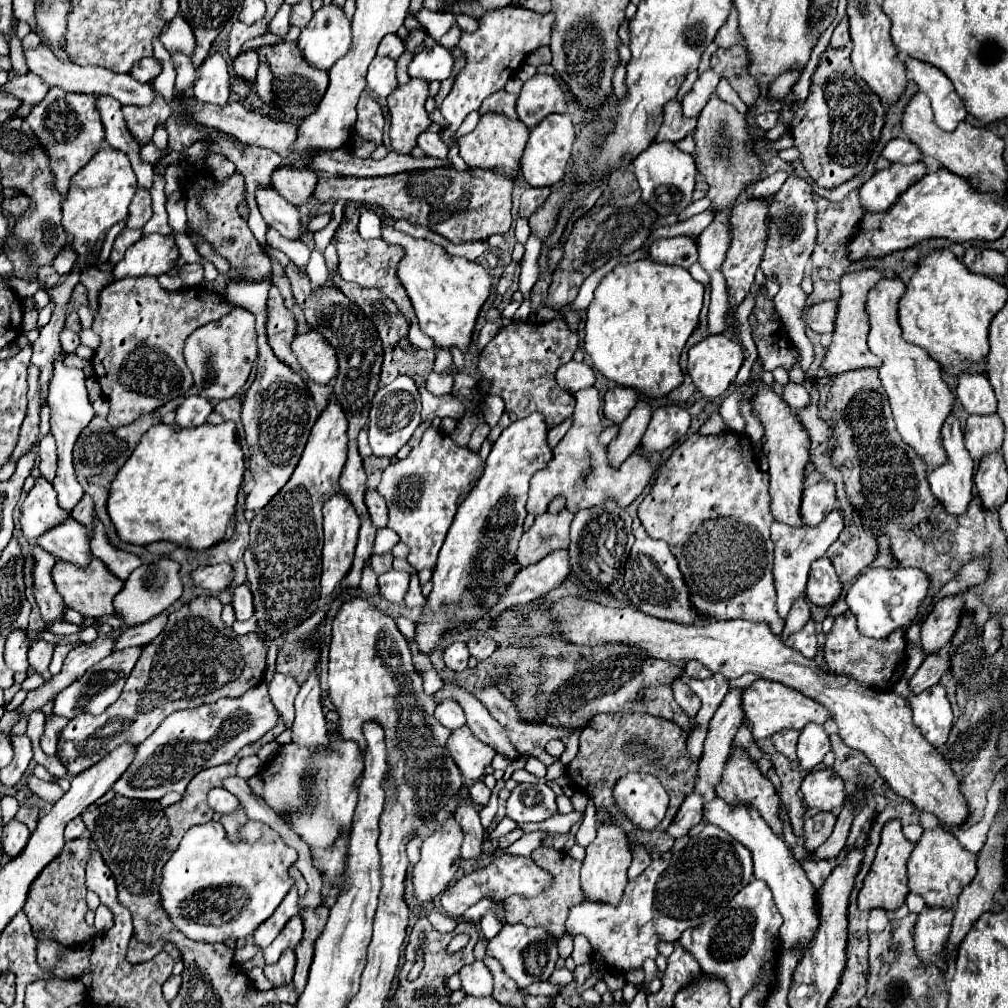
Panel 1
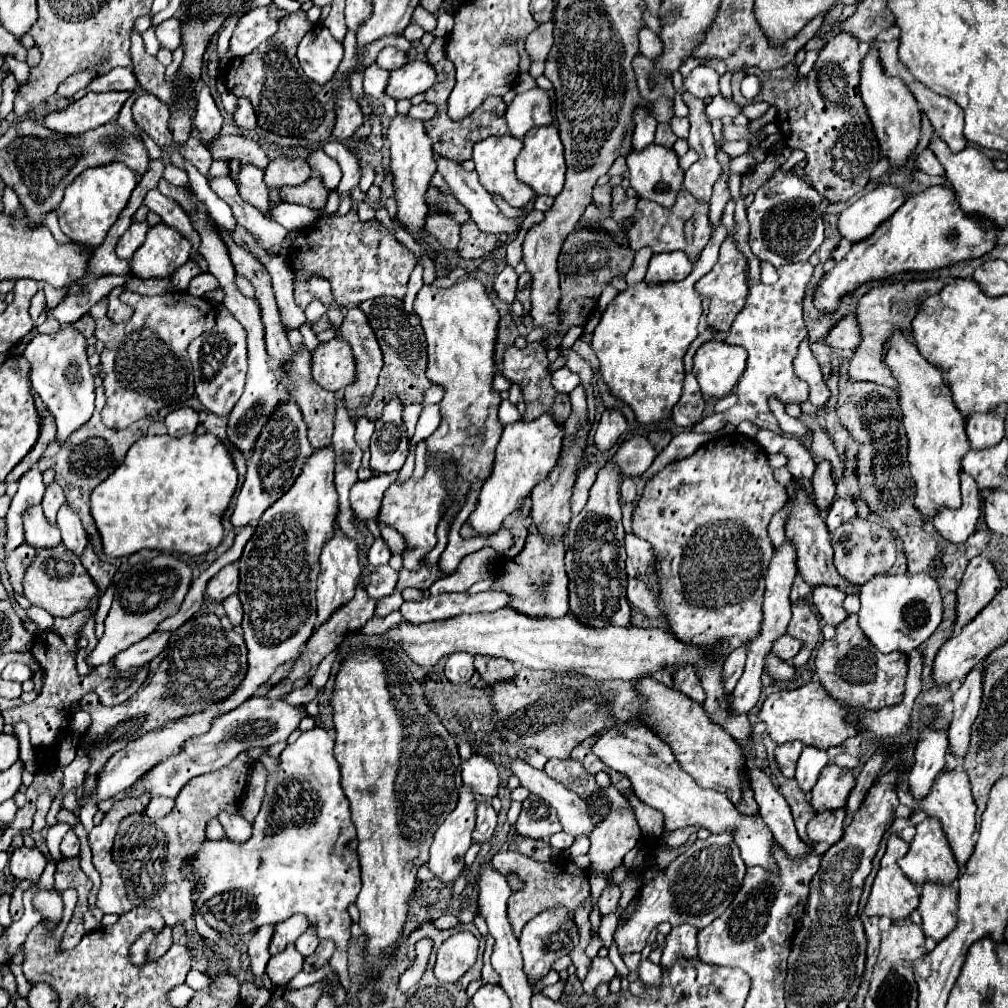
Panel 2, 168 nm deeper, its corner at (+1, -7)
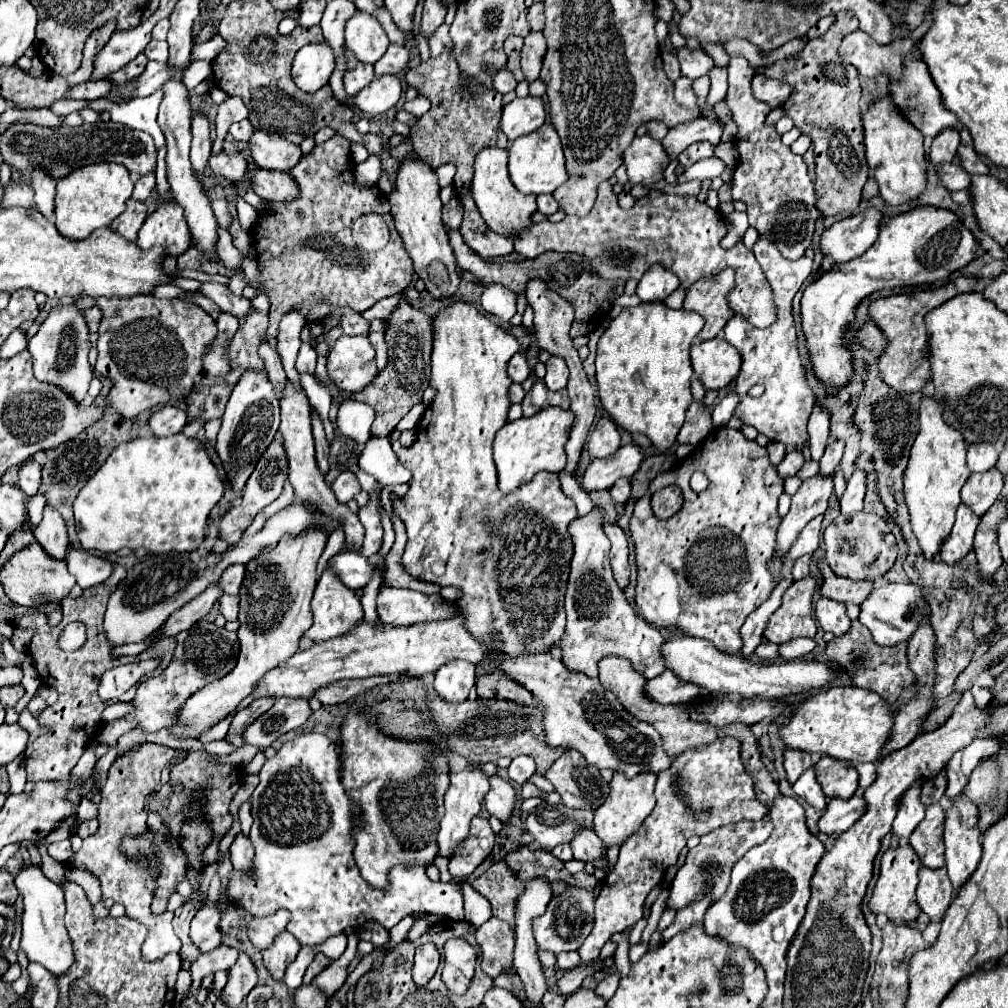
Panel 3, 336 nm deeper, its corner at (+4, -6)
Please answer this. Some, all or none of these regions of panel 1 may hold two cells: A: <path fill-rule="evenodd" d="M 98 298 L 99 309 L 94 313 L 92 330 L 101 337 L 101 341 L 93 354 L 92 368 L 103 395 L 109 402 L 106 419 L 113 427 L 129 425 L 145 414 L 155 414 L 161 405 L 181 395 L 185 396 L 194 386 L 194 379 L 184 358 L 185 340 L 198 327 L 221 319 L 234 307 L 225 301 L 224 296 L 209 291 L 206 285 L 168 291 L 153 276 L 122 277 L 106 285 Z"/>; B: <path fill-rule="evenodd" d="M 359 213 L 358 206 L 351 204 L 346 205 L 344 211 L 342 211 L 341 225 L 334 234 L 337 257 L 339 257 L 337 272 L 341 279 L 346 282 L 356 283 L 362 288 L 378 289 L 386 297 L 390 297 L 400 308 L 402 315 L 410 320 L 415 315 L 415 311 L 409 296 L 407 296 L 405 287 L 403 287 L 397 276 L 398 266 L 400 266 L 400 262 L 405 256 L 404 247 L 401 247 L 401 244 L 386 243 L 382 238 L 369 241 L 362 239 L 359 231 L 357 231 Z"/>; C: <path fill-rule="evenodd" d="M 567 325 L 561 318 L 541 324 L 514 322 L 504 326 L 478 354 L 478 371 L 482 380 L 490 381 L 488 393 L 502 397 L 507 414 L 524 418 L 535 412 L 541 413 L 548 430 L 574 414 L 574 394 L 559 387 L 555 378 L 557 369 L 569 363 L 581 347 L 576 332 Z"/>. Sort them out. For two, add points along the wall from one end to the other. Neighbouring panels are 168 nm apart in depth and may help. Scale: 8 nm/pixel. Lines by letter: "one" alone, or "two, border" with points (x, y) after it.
A: one
B: one
C: one

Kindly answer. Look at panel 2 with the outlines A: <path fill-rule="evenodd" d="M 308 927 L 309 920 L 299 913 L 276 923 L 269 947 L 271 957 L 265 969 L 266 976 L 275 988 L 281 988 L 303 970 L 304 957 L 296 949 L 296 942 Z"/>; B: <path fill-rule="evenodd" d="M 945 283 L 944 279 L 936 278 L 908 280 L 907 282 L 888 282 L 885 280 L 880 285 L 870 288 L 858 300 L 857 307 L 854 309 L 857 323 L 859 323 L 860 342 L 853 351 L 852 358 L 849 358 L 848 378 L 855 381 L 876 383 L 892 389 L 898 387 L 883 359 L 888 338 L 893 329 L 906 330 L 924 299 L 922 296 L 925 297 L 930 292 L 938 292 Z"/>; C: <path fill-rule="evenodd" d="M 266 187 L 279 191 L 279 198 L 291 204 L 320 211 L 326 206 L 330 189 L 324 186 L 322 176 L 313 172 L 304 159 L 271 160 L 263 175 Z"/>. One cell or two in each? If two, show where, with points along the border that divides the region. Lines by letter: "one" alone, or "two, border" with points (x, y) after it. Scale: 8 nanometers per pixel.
A: two, border (295, 945), (291, 943), (271, 956)
B: one
C: two, border (313, 172), (299, 185), (284, 186), (279, 191)

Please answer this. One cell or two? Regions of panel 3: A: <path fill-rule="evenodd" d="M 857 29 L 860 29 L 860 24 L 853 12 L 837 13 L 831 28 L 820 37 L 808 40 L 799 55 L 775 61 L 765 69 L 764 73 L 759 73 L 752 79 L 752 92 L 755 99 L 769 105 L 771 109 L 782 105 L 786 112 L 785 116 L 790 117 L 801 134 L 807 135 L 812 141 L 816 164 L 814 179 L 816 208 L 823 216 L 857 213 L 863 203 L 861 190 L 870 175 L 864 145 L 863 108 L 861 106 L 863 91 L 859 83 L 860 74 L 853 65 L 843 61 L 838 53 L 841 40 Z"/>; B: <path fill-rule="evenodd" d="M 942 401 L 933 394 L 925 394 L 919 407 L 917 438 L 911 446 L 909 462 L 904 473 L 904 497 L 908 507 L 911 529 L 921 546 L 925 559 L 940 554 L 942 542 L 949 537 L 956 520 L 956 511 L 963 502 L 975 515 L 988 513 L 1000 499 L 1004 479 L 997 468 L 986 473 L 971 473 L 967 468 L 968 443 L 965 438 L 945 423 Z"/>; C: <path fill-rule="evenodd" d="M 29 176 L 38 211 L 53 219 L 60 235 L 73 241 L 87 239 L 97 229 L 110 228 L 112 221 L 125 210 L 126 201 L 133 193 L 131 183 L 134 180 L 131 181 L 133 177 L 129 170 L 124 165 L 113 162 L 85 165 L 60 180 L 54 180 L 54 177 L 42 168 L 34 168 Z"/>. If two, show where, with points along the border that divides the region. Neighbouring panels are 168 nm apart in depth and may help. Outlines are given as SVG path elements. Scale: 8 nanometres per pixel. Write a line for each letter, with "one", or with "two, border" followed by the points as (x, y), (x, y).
A: two, border (763, 74), (771, 78), (783, 80), (792, 88), (783, 105)
B: two, border (971, 473), (960, 489), (962, 501)
C: two, border (58, 180), (55, 183), (53, 218)

